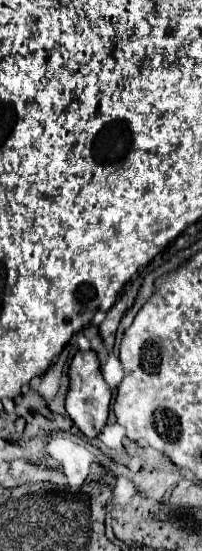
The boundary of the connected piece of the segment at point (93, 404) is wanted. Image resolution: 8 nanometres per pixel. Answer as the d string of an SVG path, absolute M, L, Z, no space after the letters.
M76 351L70 369L68 369L68 377L70 377L70 387L68 387L68 395L66 395L66 413L72 417L72 421L76 423L76 427L86 435L86 437L96 437L102 427L106 425L108 419L108 411L110 411L110 399L112 399L112 391L106 385L102 371L100 371L100 361L98 355L94 351Z

